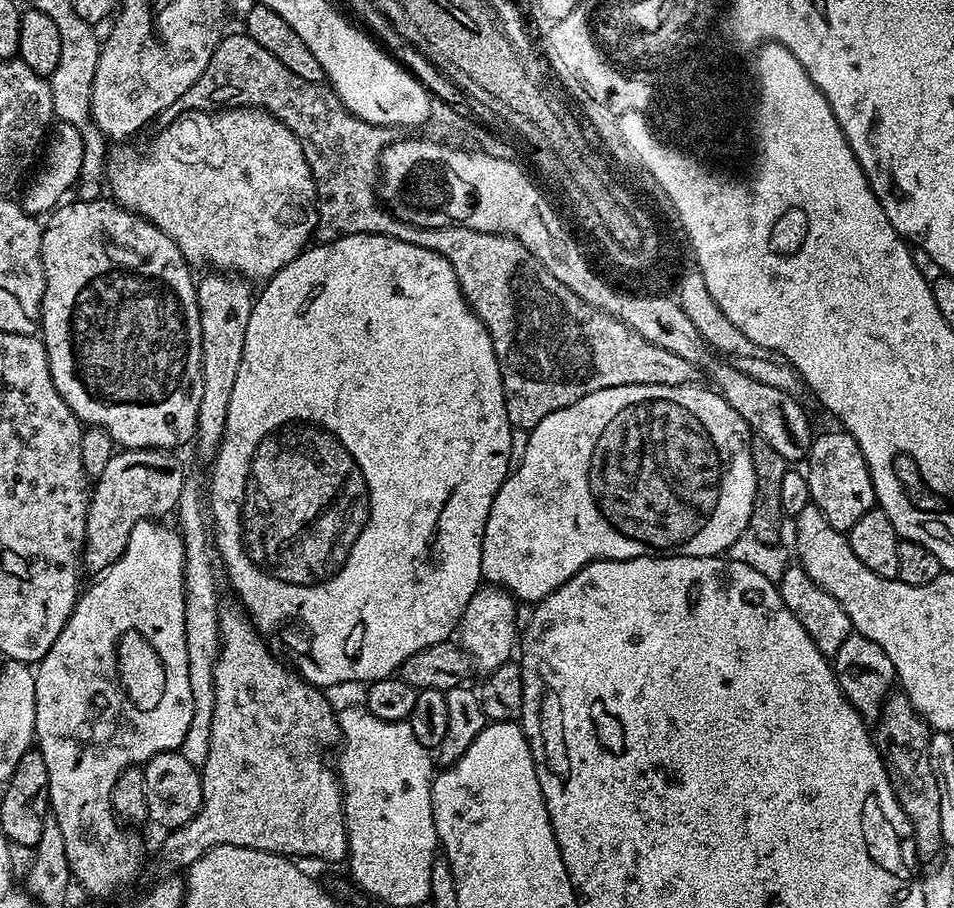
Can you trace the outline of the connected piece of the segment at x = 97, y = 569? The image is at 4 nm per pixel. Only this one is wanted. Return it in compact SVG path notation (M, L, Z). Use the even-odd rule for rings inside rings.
M129 448L112 455L106 470L102 470L91 489L83 567L93 568L93 573L96 574L103 572L128 548L130 530L134 530L140 520L160 514L156 512L171 513L179 502L183 472L178 456L168 450Z

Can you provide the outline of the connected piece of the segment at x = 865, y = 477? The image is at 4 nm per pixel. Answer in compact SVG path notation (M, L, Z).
M843 430L817 435L806 457L806 475L811 503L820 507L820 513L834 526L834 530L847 534L871 508L877 507L874 486L866 458L852 435Z

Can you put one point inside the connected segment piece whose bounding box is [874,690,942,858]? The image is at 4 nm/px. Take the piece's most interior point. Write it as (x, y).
(903, 737)

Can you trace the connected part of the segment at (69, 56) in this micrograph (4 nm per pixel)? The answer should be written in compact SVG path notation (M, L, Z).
M76 20L76 28L61 27L62 55L58 58L58 66L54 66L48 80L52 95L52 115L62 123L69 123L78 130L84 143L82 166L78 181L78 196L82 200L99 200L106 192L106 148L105 137L96 129L92 121L92 87L94 86L94 70L98 70L101 37L96 37L97 29L85 20Z

